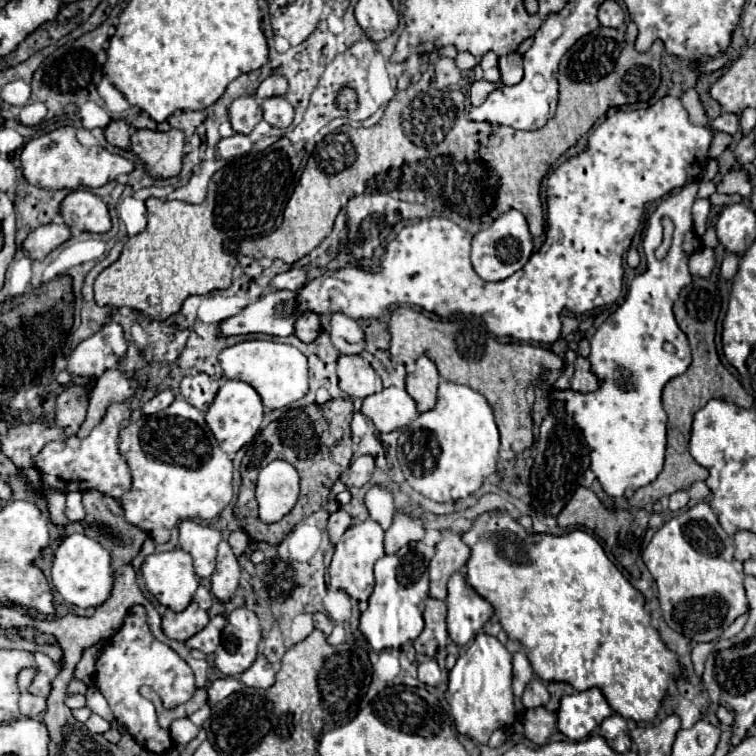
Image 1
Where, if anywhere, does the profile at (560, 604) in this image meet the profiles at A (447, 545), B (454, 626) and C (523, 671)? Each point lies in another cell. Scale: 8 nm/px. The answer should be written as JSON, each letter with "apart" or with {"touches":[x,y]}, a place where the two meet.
{"A":{"touches":[469,549]},"B":{"touches":[478,593]},"C":{"touches":[529,661]}}

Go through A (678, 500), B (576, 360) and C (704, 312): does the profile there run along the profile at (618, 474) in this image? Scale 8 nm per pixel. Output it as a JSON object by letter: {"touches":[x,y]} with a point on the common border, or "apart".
{"A":"apart","B":{"touches":[579,390]},"C":{"touches":[688,365]}}

